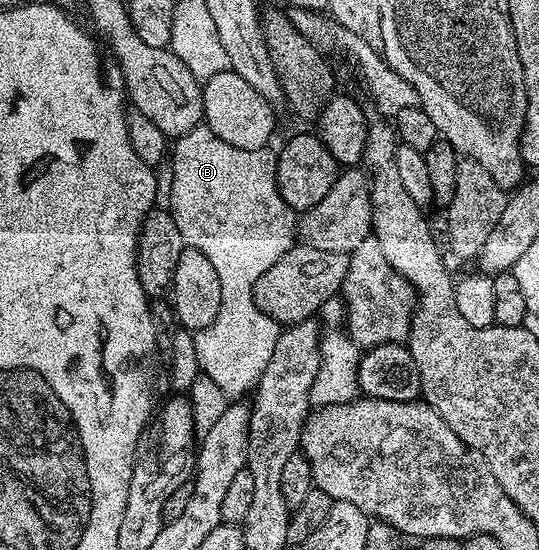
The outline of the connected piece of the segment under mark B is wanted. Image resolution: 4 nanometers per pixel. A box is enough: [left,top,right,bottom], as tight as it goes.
[169,126,298,398]

